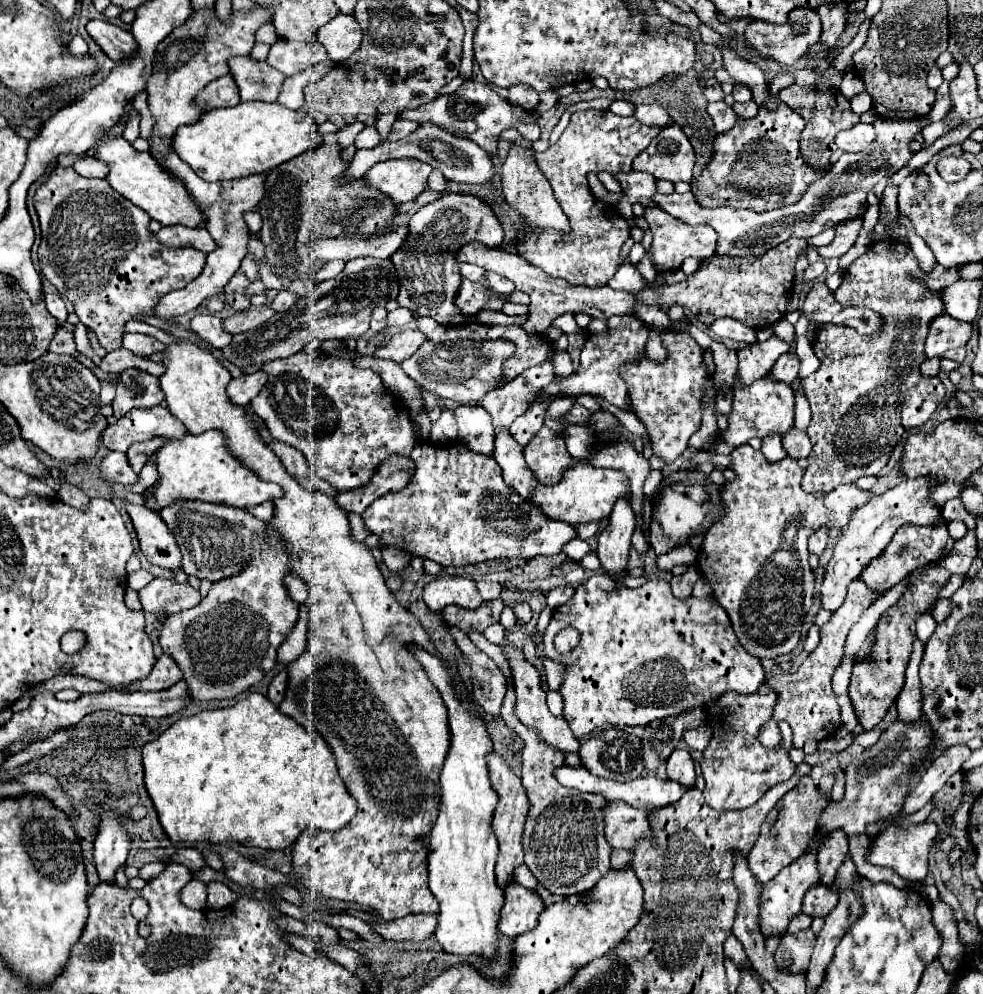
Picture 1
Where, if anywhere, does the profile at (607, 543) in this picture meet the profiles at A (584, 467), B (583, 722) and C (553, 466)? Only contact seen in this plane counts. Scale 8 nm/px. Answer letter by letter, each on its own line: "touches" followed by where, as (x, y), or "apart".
A: touches (616, 502)
B: touches (608, 574)
C: apart

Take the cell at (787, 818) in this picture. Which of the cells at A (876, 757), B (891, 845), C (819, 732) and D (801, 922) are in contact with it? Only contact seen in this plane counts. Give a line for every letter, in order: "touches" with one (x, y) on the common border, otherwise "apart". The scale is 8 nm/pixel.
A: touches (820, 815)
B: apart
C: apart
D: apart

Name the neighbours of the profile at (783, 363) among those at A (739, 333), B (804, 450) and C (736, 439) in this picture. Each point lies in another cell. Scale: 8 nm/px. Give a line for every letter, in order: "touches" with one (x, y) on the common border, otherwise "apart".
A: apart
B: apart
C: touches (778, 380)

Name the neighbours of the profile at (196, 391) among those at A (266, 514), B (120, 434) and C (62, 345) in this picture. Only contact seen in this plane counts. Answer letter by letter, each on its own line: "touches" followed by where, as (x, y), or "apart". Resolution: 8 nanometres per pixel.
A: touches (274, 512)
B: touches (178, 418)
C: apart

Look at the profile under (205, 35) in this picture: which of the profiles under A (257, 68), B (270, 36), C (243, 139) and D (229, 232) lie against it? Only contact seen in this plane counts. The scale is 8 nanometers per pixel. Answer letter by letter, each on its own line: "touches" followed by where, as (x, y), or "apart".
A: touches (232, 56)
B: touches (257, 28)
C: touches (182, 126)
D: touches (167, 163)

